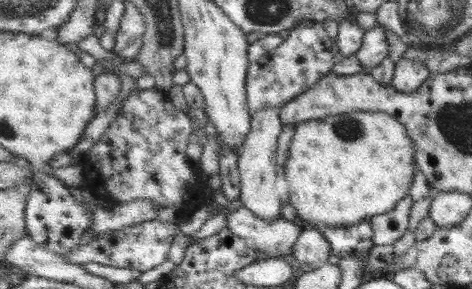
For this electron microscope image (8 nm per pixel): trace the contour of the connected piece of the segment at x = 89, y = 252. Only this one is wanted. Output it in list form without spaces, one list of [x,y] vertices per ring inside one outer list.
[[[154,219],[122,230],[107,232],[102,237],[98,235],[85,246],[78,246],[72,252],[62,255],[62,258],[66,259],[66,262],[70,262],[72,266],[86,267],[88,262],[96,262],[102,266],[130,268],[143,273],[169,260],[168,252],[172,248],[172,242],[174,242],[177,232],[177,222],[162,222]]]

